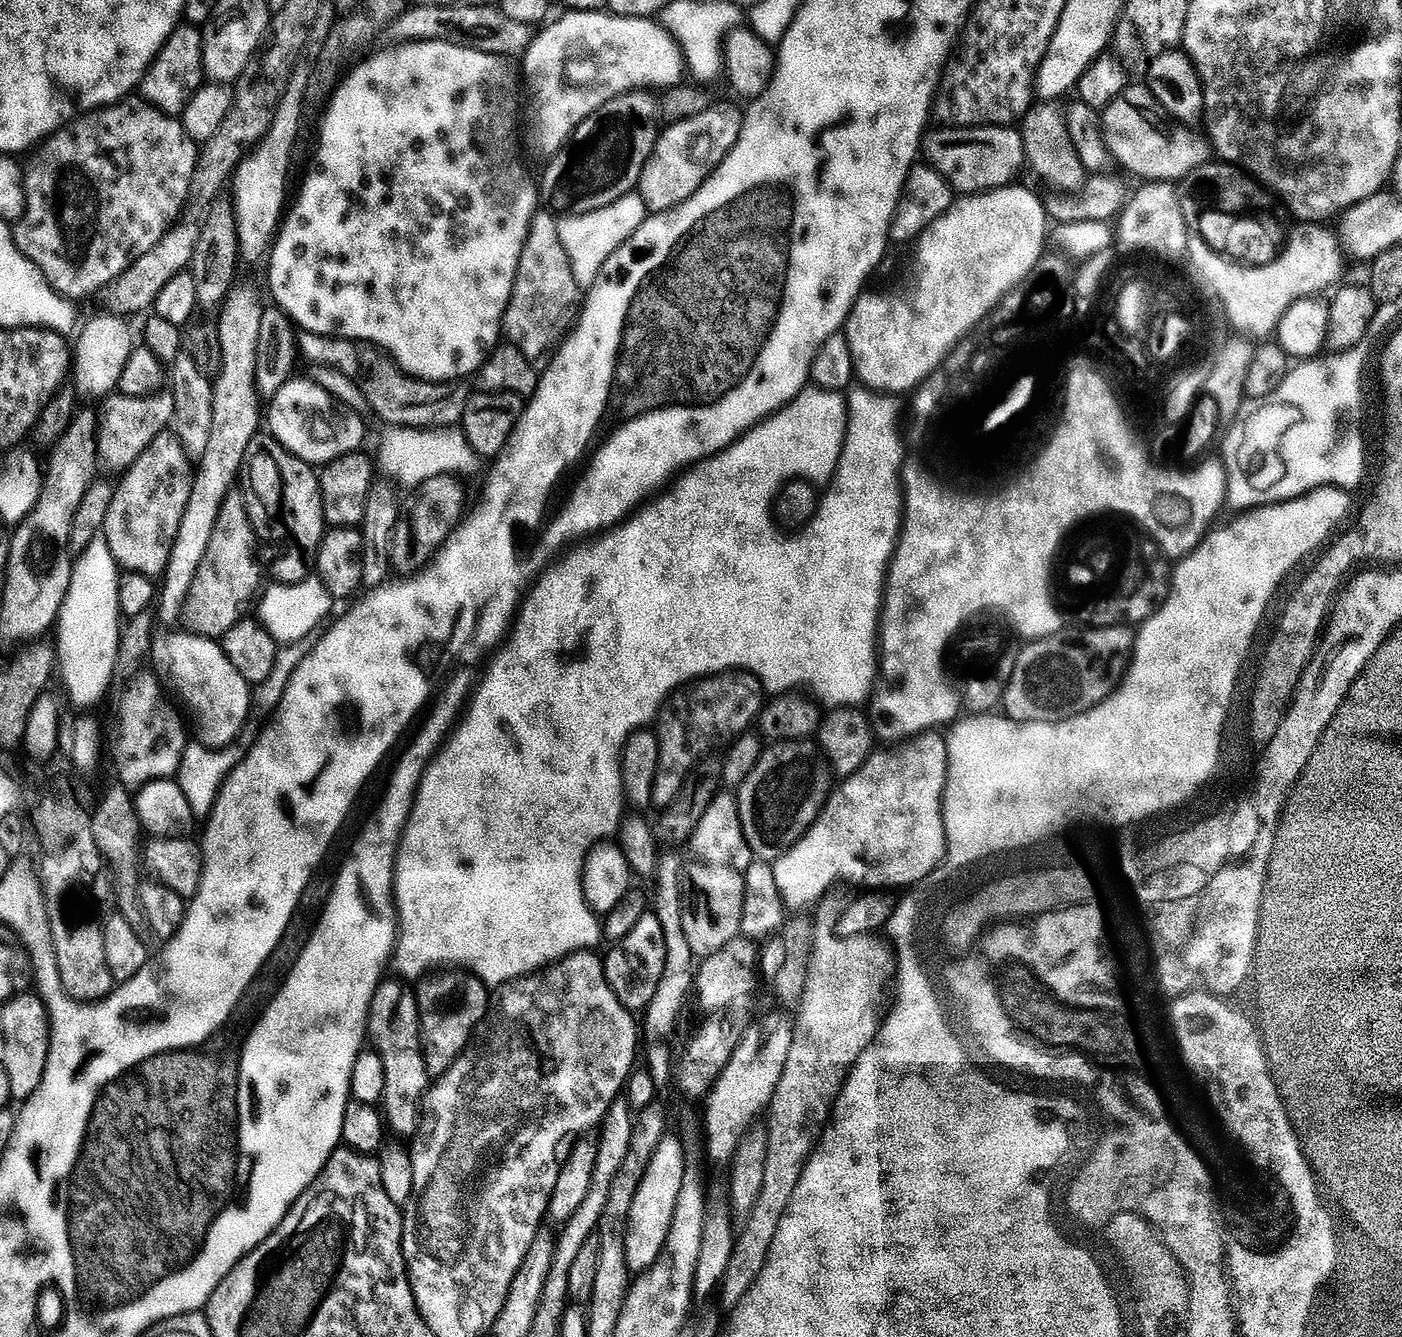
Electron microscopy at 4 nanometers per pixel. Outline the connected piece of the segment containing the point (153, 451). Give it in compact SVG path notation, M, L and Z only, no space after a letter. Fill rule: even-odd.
M161 434L153 438L152 444L123 473L124 481L115 485L102 535L121 569L141 572L149 578L163 577L170 541L179 529L192 490L193 477L186 466L188 460L180 441L175 435Z

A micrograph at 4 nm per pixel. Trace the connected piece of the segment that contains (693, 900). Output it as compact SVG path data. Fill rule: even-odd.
M692 862L682 876L681 916L682 928L689 942L693 957L711 958L721 953L730 940L740 931L744 877L737 869L723 864Z

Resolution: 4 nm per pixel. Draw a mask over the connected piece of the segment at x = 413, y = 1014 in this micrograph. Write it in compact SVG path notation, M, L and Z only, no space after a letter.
M400 978L396 980L381 979L377 983L376 991L372 993L372 1001L368 1004L368 1023L366 1025L366 1036L370 1041L375 1053L380 1056L382 1070L384 1071L384 1089L378 1101L382 1109L382 1117L385 1125L392 1128L400 1136L415 1137L418 1125L422 1120L422 1101L430 1088L430 1077L424 1065L424 1050L420 1047L420 1011L416 1001L415 991L407 988L405 981Z

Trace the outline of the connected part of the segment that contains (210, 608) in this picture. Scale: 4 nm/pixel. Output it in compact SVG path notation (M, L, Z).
M236 490L229 491L220 512L214 518L212 533L208 532L206 541L208 545L203 545L204 561L198 566L197 573L194 574L193 585L190 586L189 596L185 600L183 619L188 622L193 633L209 638L223 637L224 632L229 626L241 619L244 607L248 603L257 599L261 591L260 568L256 565L256 544L258 537L253 532L250 521L247 518L246 506L243 505L241 493Z

